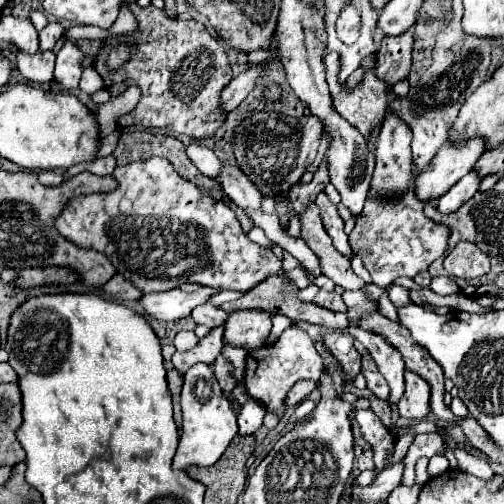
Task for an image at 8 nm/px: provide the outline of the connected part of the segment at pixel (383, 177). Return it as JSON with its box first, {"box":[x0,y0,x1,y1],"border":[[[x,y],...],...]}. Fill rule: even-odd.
{"box":[369,115,413,195],"border":[[[389,115],[379,133],[375,147],[377,167],[369,195],[383,191],[407,191],[413,179],[411,159],[411,129],[397,115]]]}

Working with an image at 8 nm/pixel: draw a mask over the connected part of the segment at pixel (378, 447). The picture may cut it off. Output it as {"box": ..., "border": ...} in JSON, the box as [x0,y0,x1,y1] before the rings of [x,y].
{"box":[355,411,395,471],"border":[[[355,411],[355,417],[363,437],[373,445],[375,469],[381,471],[385,467],[387,457],[391,455],[395,439],[391,437],[391,433],[385,429],[385,425],[379,421],[379,417],[373,411]]]}

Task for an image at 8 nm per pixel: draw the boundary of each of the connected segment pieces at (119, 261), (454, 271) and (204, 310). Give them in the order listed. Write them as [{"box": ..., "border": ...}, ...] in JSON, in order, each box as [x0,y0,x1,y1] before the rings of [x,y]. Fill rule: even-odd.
[{"box":[57,157,281,293],"border":[[[151,157],[117,167],[115,179],[119,181],[119,187],[111,193],[79,195],[77,199],[71,199],[57,219],[57,231],[79,247],[107,255],[117,273],[131,281],[141,293],[171,291],[183,283],[199,283],[217,291],[249,291],[261,283],[265,275],[281,269],[281,259],[277,259],[271,249],[247,239],[235,213],[225,203],[201,193],[191,181],[183,179],[167,159]]]},{"box":[443,241,489,279],"border":[[[459,241],[455,249],[445,257],[443,267],[453,277],[473,279],[489,271],[489,255],[485,255],[477,245],[469,241]]]},{"box":[191,303,227,329],"border":[[[205,303],[205,305],[201,305],[201,307],[195,307],[193,313],[191,313],[191,317],[193,317],[195,323],[213,329],[213,327],[219,327],[219,325],[225,323],[227,313],[225,313],[223,309],[219,309],[219,307],[213,307],[213,305]]]}]

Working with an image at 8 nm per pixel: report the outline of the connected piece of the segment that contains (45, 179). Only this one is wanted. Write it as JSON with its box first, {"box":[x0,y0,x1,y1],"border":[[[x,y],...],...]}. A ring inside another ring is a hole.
{"box":[38,172,65,186],"border":[[[43,172],[38,175],[38,179],[42,185],[57,186],[64,182],[65,176],[54,172]]]}

